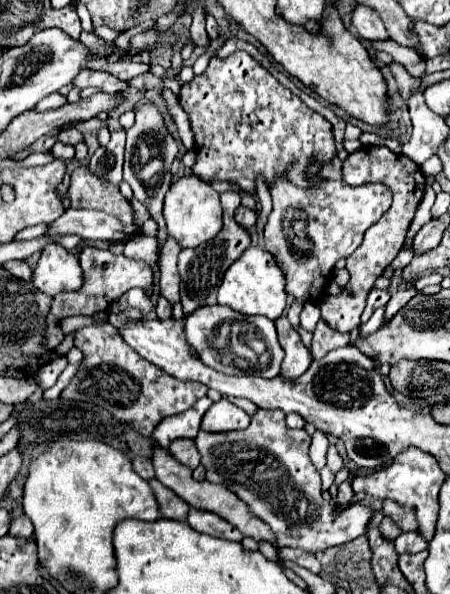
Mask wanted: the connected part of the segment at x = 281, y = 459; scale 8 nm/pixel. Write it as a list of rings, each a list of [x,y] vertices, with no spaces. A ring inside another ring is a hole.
[[[257,408],[257,412],[251,416],[249,428],[219,434],[201,430],[195,442],[201,452],[201,464],[207,468],[207,480],[223,484],[235,492],[249,506],[249,510],[271,528],[279,546],[301,548],[315,554],[329,546],[351,542],[353,538],[365,534],[367,522],[373,514],[369,508],[357,502],[347,510],[347,514],[343,514],[343,518],[339,518],[339,522],[333,522],[333,514],[329,514],[329,506],[321,496],[319,472],[309,460],[311,438],[305,430],[287,428],[285,414],[281,410],[269,412]],[[283,490],[287,508],[285,516],[279,514],[277,508],[281,504],[277,496]]]

